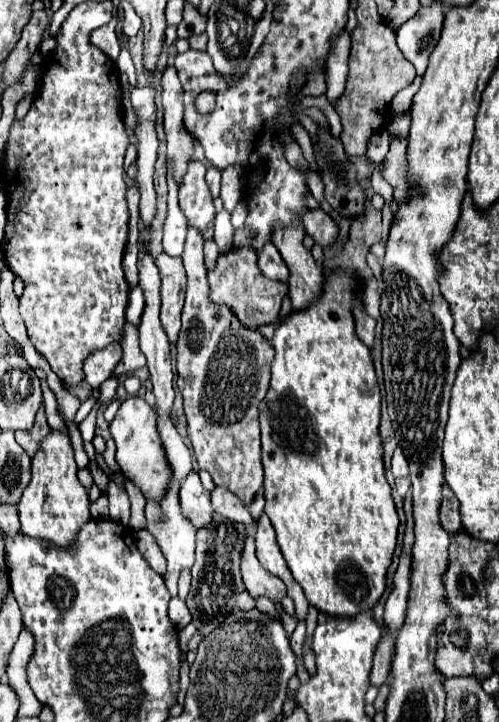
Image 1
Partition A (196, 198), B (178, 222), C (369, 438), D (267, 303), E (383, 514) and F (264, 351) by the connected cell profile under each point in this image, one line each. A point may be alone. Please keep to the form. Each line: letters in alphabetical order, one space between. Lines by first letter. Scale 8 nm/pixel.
A
B
C E
D
F

